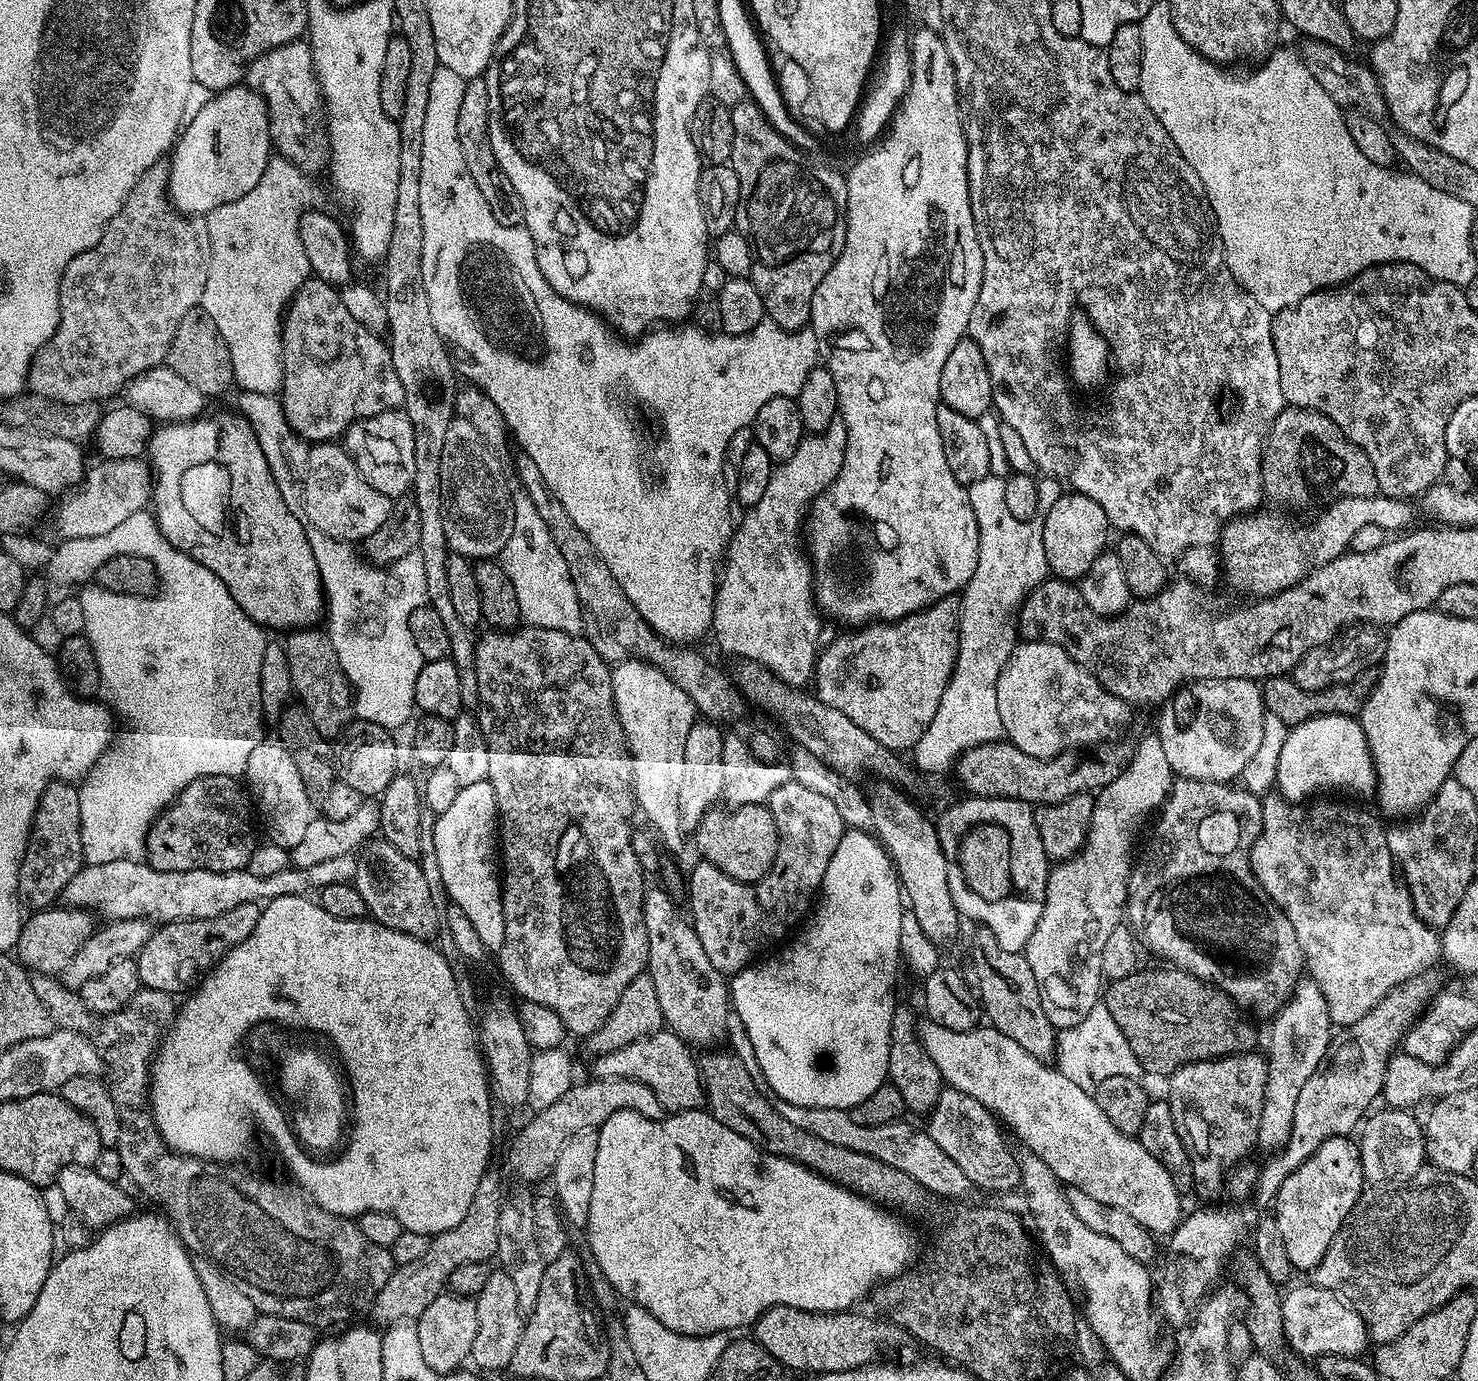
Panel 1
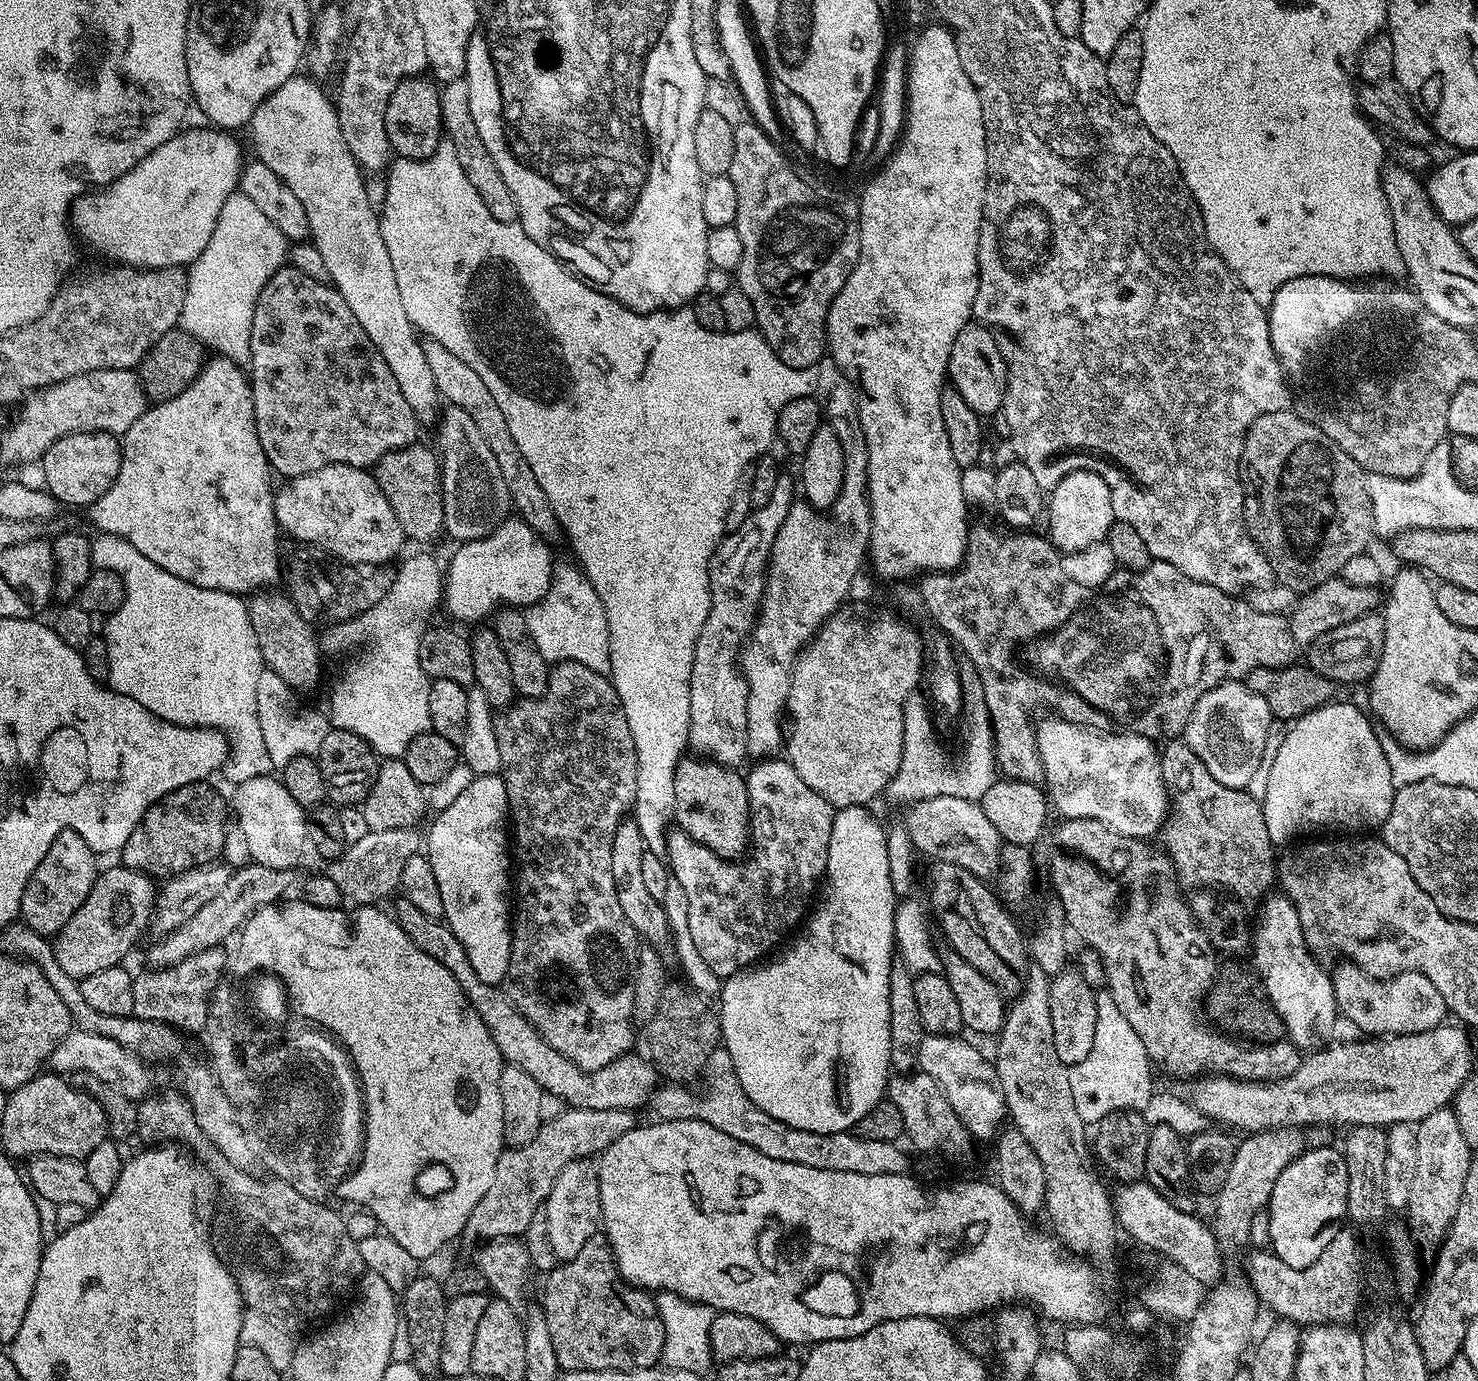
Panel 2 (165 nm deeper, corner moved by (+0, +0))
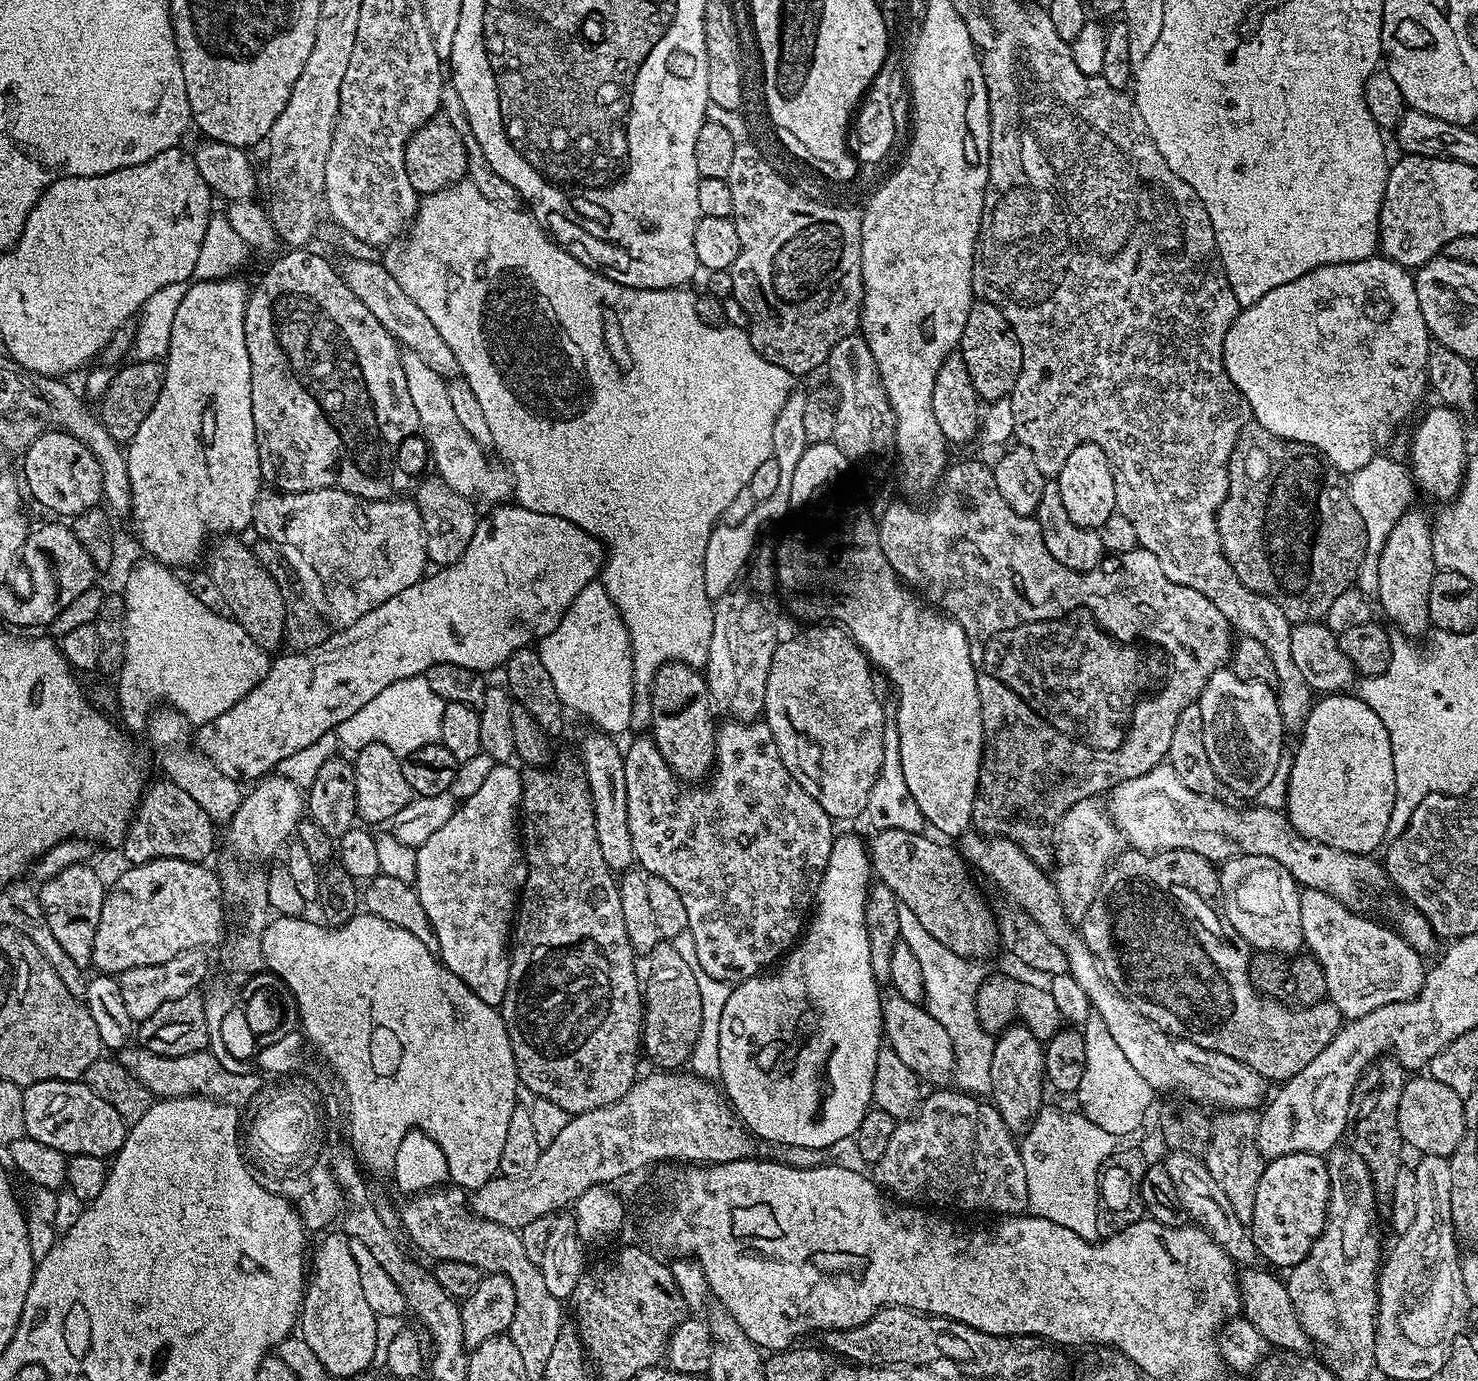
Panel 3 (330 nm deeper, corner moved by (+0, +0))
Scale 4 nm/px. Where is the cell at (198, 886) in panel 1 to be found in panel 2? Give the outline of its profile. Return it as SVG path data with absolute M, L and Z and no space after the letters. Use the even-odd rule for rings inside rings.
M416 828L369 831L366 838L347 845L344 853L327 865L326 875L338 882L338 890L349 901L360 906L376 906L400 887L402 866L422 848L422 836Z

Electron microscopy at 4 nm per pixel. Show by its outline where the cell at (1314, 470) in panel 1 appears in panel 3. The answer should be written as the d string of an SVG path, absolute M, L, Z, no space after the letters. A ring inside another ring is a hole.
M1255 422L1244 425L1243 430L1238 434L1238 442L1228 459L1228 493L1216 511L1216 525L1220 535L1220 551L1230 562L1234 574L1238 574L1238 578L1247 588L1254 592L1263 592L1269 600L1273 600L1282 610L1282 614L1286 614L1286 618L1292 625L1308 624L1312 620L1323 621L1327 617L1334 598L1338 598L1338 594L1342 594L1355 585L1356 575L1364 561L1366 542L1368 541L1362 514L1358 514L1348 493L1345 477L1341 472L1321 459L1310 446L1306 446L1302 442L1278 438L1278 434L1270 434L1270 430L1266 430L1261 424Z

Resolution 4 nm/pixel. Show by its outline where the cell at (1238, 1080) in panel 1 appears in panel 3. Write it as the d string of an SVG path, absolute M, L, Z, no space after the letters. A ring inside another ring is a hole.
M1124 850L1119 853L1111 869L1110 880L1113 880L1112 900L1098 898L1094 901L1088 915L1079 921L1078 931L1088 949L1098 958L1106 978L1132 1003L1138 1014L1147 1013L1157 1020L1159 1028L1177 1040L1189 1040L1206 1050L1226 1054L1250 1066L1268 1082L1283 1082L1294 1078L1298 1070L1314 1062L1314 1058L1318 1058L1318 1054L1330 1046L1330 1038L1338 1034L1342 1017L1327 998L1319 1004L1293 1008L1278 999L1265 998L1258 991L1248 994L1240 992L1236 998L1232 998L1230 1008L1218 1008L1226 1006L1228 1002L1212 1002L1212 998L1196 996L1196 990L1184 992L1184 976L1180 976L1180 924L1190 924L1190 904L1220 896L1220 874L1213 861L1190 850L1151 854Z

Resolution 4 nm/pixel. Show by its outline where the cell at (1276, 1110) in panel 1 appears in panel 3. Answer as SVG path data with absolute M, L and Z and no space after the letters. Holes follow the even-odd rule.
M1239 856L1223 861L1218 871L1224 917L1245 945L1261 952L1285 954L1296 954L1304 948L1300 909L1302 888L1282 862L1261 856Z

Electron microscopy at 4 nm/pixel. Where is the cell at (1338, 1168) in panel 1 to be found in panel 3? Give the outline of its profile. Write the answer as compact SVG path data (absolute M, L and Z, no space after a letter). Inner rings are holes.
M1299 1152L1268 1160L1254 1194L1254 1214L1250 1225L1257 1253L1283 1270L1295 1268L1306 1254L1310 1254L1310 1246L1314 1246L1322 1234L1329 1202L1330 1174L1323 1155Z

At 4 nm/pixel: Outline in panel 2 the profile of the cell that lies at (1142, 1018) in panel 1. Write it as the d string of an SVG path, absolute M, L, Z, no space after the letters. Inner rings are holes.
M1228 962L1219 969L1211 991L1204 997L1204 1010L1207 1019L1219 1031L1231 1034L1244 1042L1256 1046L1276 1044L1285 1039L1284 1023L1275 1008L1268 1001L1268 995L1255 971L1246 969L1240 962Z

